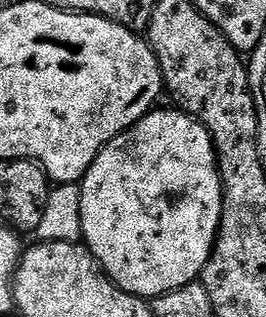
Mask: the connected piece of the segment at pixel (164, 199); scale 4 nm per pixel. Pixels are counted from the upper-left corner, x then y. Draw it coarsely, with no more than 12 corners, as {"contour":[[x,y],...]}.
{"contour":[[171,106],[81,181],[82,243],[140,298],[194,284],[219,233],[207,127]]}

